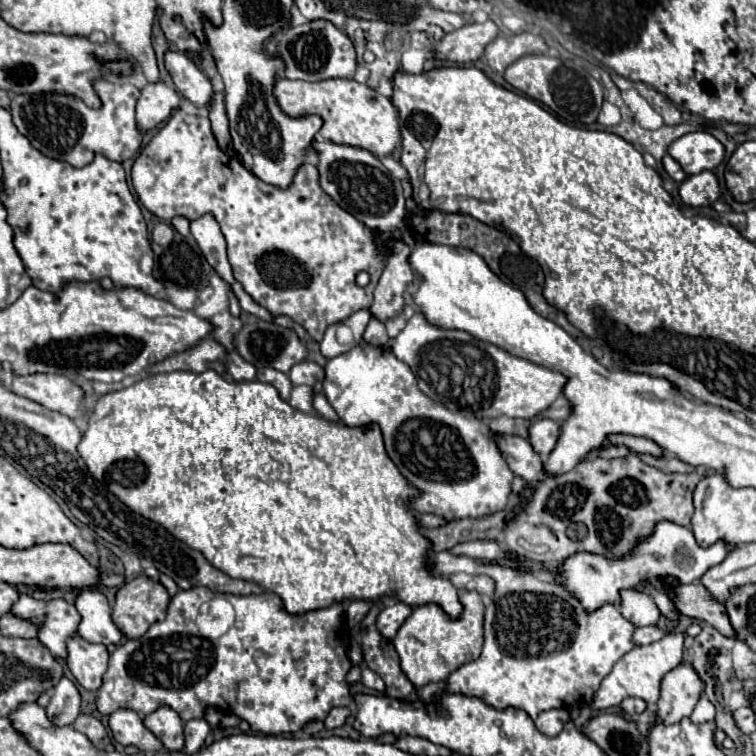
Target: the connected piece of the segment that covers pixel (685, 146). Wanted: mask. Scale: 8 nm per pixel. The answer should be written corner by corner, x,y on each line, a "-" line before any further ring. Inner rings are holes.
695,131
673,141
669,145
669,155
683,167
687,175
695,175
715,169
725,157
725,147
711,133

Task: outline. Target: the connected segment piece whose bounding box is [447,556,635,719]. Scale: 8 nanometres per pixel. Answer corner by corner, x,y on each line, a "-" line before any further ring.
455,556
461,557
459,559
459,565
461,567
467,567
467,569
463,569
463,571
451,571
451,573
456,572
464,572
467,574
485,574
489,575
493,581
495,581
495,593
493,593
493,599
491,599
491,605
487,605
487,609
485,609
485,645
483,645
483,653
479,655
479,659
475,659
475,661
471,661
471,663
465,663
465,665
461,665
457,671
453,671
451,675
449,675
449,679
447,679
447,689
451,691
451,693
463,693
463,695
469,695
469,697
479,697
479,699
483,699
487,705
491,705
491,707
495,707
495,709
505,709
505,707
515,707
515,709
523,709
523,711
527,711
529,715
531,715
531,719
535,719
541,711
547,711
547,709
559,709
559,707
565,707
565,709
571,709
571,707
579,707
579,705
589,705
591,701
593,701
593,697
595,697
595,691
599,689
599,685
601,685
601,681
603,681
603,677
607,677
607,673
611,673
611,669
613,669
613,665
627,653
627,651
631,651
633,647
635,647
635,643
633,643
633,631
635,631
635,625
631,625
631,621
627,621
621,613
619,613
619,609
615,607
615,605
603,605
603,607
599,607
599,609
595,609
595,613
587,613
585,609
583,609
583,605
579,605
579,599
577,597
571,597
571,593
567,593
567,589
563,589
563,585
559,585
559,581
543,581
543,579
539,579
537,575
533,575
531,571
527,571
527,569
515,569
515,567
507,567
507,565
485,565
479,564
475,562
473,559
466,556

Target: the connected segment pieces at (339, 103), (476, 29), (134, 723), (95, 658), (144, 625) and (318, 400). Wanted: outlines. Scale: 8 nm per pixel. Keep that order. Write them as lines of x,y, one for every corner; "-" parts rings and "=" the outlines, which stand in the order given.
279,77
275,83
275,97
279,107
291,117
303,117
315,113
323,119
323,127
315,136
318,141
323,138
341,145
363,147
379,157
391,155
401,145
399,123
391,101
379,95
375,89
361,85
353,79
325,79
319,83
309,83
=
487,19
485,23
469,23
461,29
447,33
437,45
435,53
437,59
449,59
455,63
471,63
477,61
487,43
499,35
499,27
=
117,709
109,717
113,737
121,745
135,745
139,751
161,751
163,743
143,725
141,717
131,709
=
79,635
71,637
67,641
67,665
75,679
87,689
87,691
97,691
101,687
103,673
107,671
107,661
109,661
109,651
105,645
95,645
87,643
=
137,577
117,591
113,621
127,639
139,639
157,619
165,615
167,589
149,577
=
319,393
319,395
313,395
313,407
325,417
325,419
329,419
329,421
339,421
339,417
337,417
337,413
333,411
333,407
327,403
327,399
323,397
323,393

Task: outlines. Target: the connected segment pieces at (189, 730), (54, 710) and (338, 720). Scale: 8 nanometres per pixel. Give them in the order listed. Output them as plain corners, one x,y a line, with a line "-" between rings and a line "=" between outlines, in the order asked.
191,719
185,723
185,751
187,753
195,753
201,749
201,745
205,743
207,735
209,735
211,727
205,719
=
63,677
53,691
53,697
47,705
47,717
53,725
71,725
81,711
81,697
71,679
=
335,707
335,709
331,709
331,713
325,717
325,729
335,729
335,727
341,727
345,721
347,721
347,717
351,715
351,711
347,709
347,707

